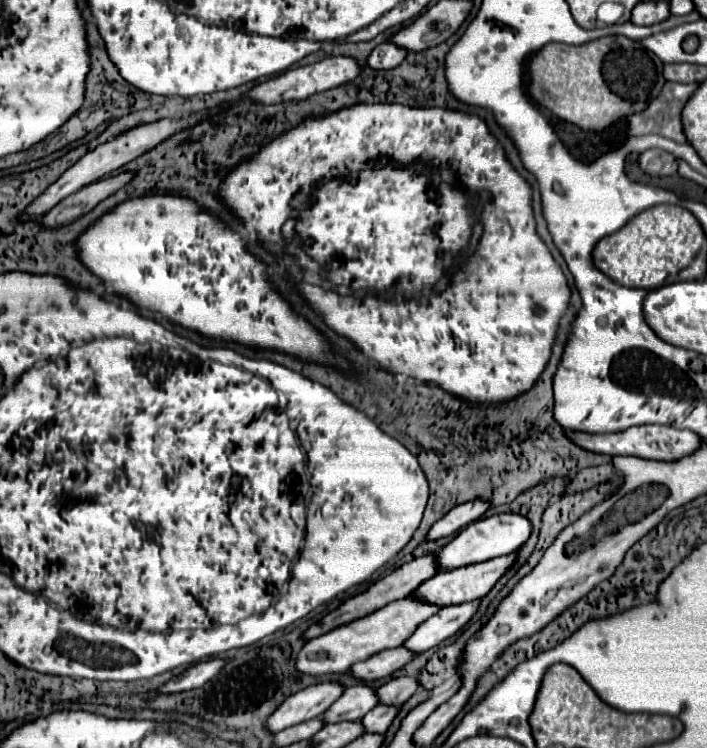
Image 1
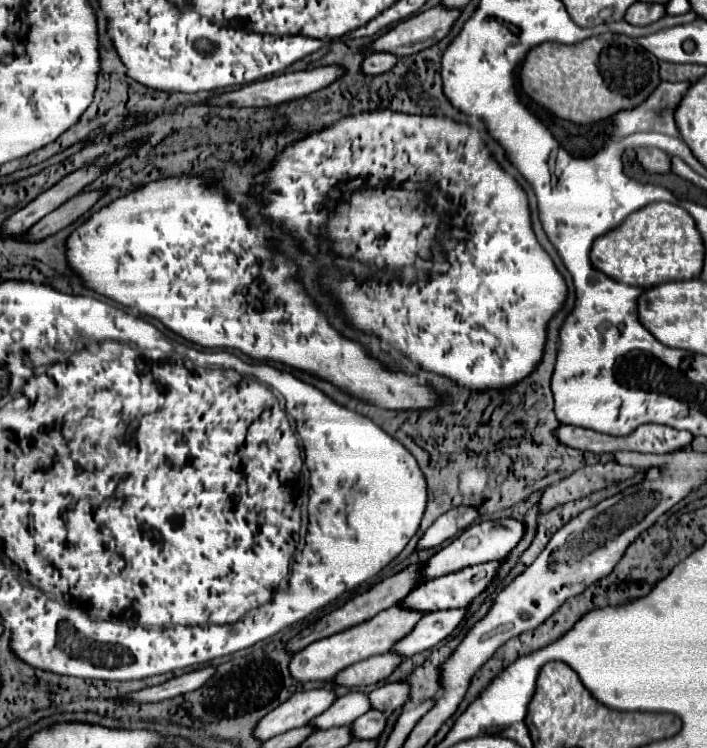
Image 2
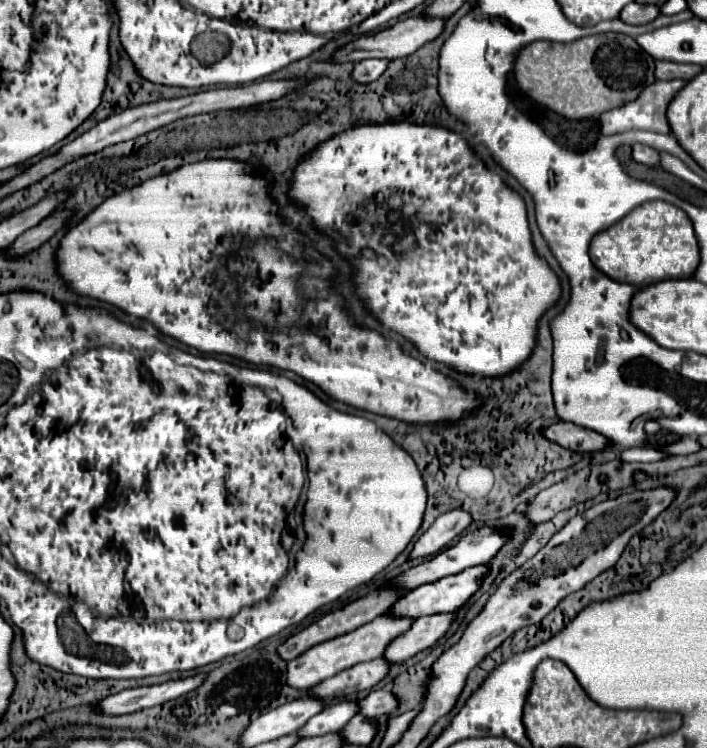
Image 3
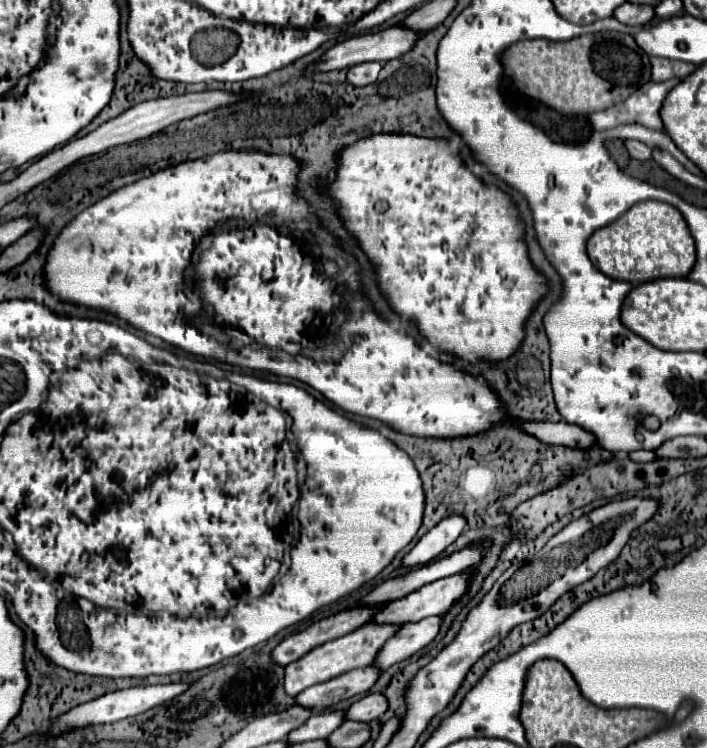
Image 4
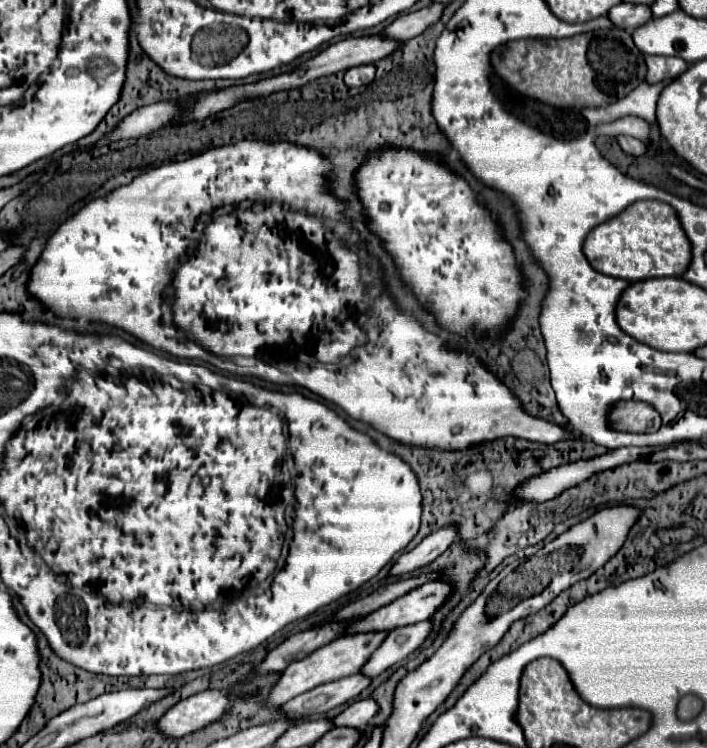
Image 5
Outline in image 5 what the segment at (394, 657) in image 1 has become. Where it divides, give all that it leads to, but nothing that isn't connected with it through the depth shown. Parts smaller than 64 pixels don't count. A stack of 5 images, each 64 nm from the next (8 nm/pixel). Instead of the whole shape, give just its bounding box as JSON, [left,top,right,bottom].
[284,674,372,718]

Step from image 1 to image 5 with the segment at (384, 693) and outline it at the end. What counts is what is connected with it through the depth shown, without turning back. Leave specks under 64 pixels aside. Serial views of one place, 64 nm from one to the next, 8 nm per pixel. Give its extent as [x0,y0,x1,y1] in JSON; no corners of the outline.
[334,698,378,728]

